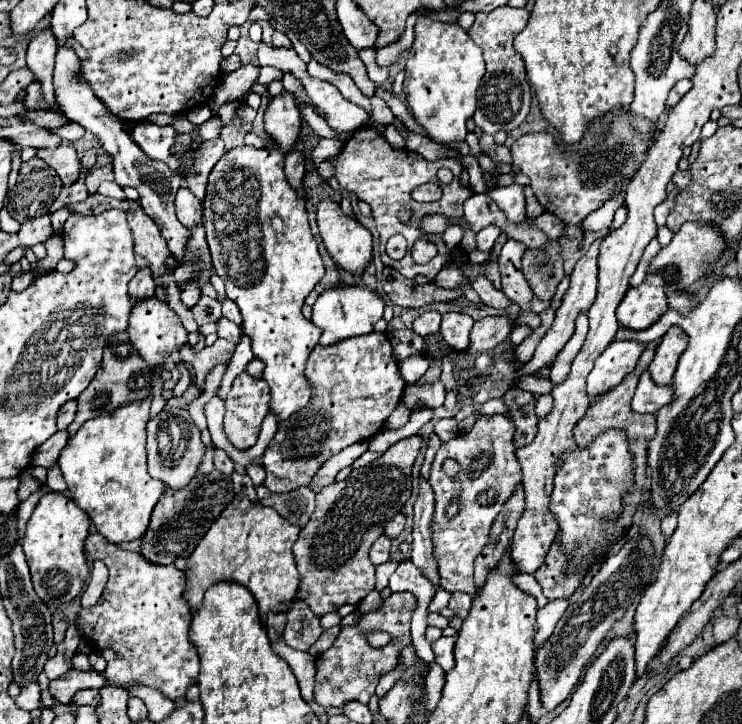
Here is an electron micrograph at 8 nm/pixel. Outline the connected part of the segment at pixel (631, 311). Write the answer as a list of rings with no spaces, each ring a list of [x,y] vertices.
[[[647,275],[645,281],[629,289],[617,307],[617,321],[625,329],[643,331],[651,327],[667,311],[663,275]]]

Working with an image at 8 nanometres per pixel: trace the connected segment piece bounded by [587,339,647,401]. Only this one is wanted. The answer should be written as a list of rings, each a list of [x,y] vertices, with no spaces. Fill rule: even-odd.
[[[613,341],[605,349],[605,353],[597,357],[593,371],[587,377],[589,399],[593,401],[595,395],[603,395],[615,385],[619,385],[623,377],[635,369],[635,363],[639,361],[645,347],[647,343],[639,341]]]

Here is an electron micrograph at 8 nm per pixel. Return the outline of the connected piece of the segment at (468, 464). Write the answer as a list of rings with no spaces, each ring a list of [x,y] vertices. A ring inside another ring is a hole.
[[[481,415],[469,433],[461,433],[449,443],[441,443],[441,449],[431,467],[431,487],[435,493],[435,517],[433,517],[433,553],[441,577],[441,587],[449,593],[475,593],[473,585],[473,561],[487,545],[487,537],[495,515],[503,509],[507,497],[521,485],[521,469],[515,457],[513,445],[515,425],[507,415]],[[445,459],[459,463],[459,473],[449,477],[441,465]]]

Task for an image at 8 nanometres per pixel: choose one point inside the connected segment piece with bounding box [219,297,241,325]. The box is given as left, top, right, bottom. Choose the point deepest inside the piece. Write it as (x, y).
(230, 310)

